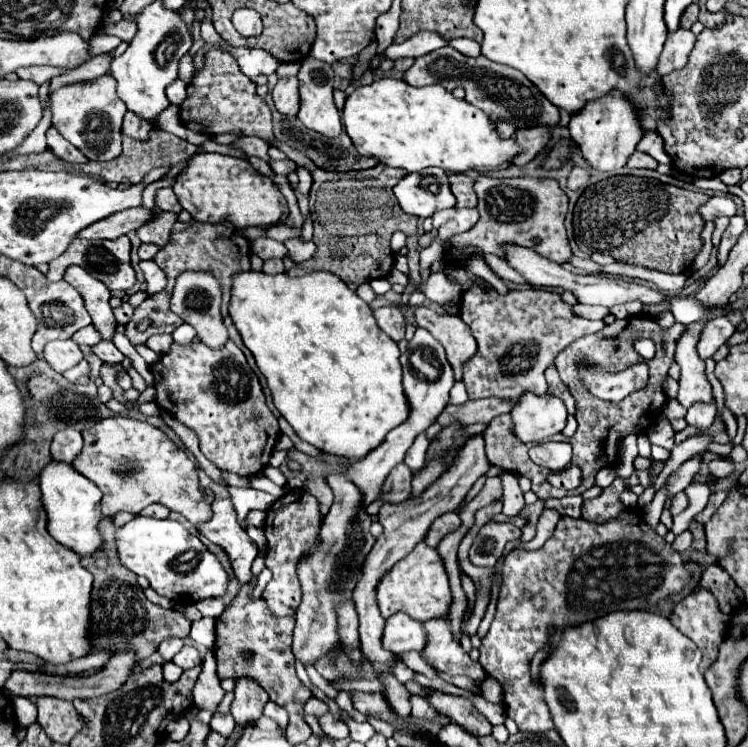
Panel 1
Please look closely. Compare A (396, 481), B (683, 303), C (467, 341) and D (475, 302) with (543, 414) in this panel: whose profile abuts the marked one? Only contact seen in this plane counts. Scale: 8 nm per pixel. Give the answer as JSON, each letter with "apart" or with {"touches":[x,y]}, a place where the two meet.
{"A":"apart","B":"apart","C":"apart","D":{"touches":[532,391]}}

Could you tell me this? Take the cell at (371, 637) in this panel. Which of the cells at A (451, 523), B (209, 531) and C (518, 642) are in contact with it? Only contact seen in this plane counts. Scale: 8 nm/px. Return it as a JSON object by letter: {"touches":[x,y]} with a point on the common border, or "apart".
{"A":{"touches":[435,519]},"B":"apart","C":"apart"}

